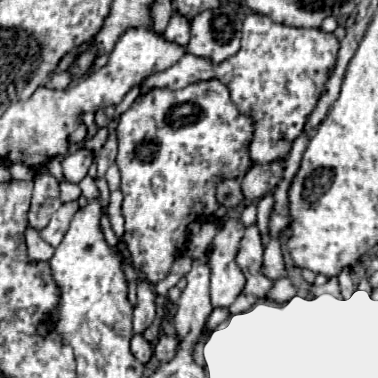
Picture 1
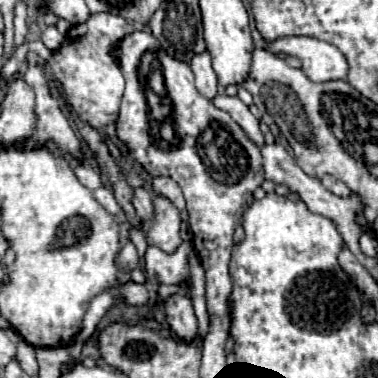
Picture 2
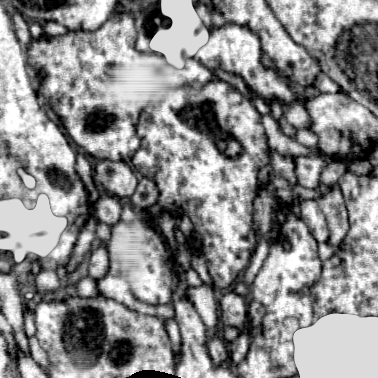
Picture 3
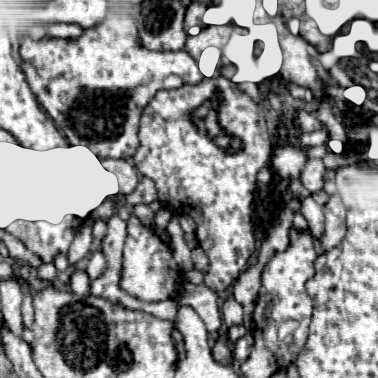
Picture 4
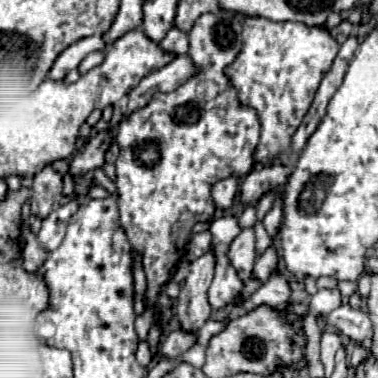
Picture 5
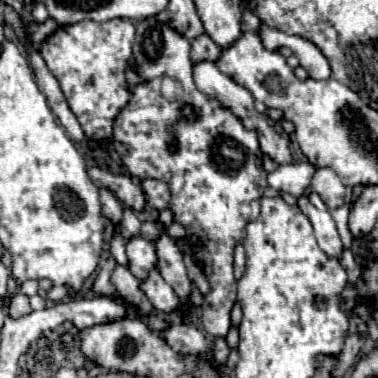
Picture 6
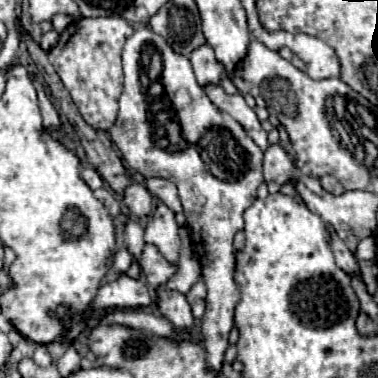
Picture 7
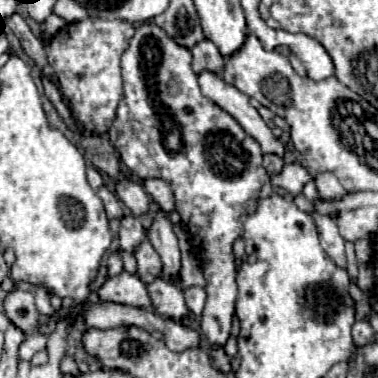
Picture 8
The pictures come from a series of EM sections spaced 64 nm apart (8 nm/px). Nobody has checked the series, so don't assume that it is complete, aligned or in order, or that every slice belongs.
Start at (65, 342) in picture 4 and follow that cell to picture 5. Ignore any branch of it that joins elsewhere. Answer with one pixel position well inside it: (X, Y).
(265, 339)

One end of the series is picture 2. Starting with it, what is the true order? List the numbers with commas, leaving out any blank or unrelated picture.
2, 7, 8, 6, 5, 1, 3, 4

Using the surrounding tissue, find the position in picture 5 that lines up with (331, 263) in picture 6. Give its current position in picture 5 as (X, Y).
(46, 263)

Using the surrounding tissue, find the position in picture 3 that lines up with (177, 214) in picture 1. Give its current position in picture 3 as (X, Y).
(200, 214)

